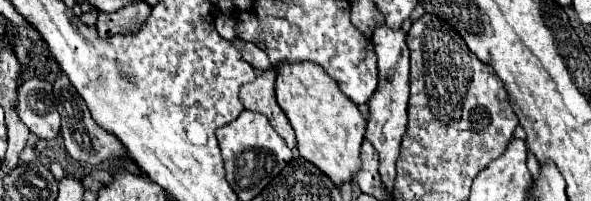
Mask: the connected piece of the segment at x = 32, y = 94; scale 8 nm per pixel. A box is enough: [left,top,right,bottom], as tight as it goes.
[18,79,60,139]

